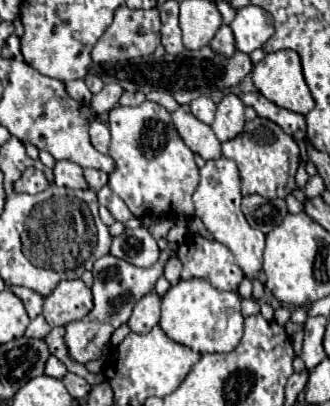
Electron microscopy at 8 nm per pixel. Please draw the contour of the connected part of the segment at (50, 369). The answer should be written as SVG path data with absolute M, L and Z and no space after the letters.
M51 355L45 365L44 373L47 376L51 376L51 378L59 378L61 380L67 374L67 368L58 358Z

